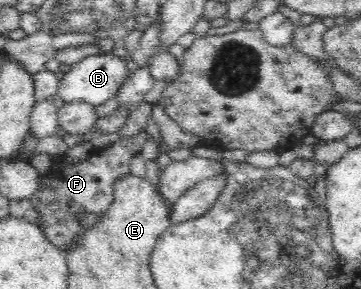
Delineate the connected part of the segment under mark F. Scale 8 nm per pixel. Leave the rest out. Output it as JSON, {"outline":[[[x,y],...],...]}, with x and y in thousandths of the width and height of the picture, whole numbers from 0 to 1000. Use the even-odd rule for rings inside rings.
{"outline":[[[396,450],[377,467],[338,474],[324,495],[302,498],[302,509],[252,526],[247,543],[216,564],[177,564],[177,533],[147,550],[127,595],[139,630],[125,644],[111,640],[83,685],[86,713],[108,734],[108,782],[147,848],[177,865],[202,858],[213,824],[224,824],[224,806],[235,803],[213,744],[224,734],[288,737],[310,709],[321,623],[363,599],[363,550],[393,519],[407,478],[416,467]]]}

